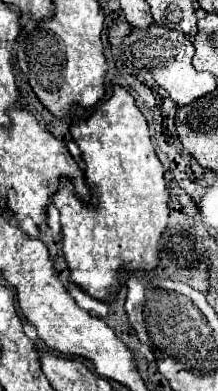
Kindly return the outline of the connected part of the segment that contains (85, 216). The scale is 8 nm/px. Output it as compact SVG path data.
M113 85L109 101L97 105L97 109L89 117L73 119L71 135L81 149L81 159L85 161L85 183L91 191L89 203L83 203L83 199L79 199L79 195L75 193L73 183L67 177L63 177L57 193L53 195L53 205L61 213L61 227L63 227L61 243L67 267L71 269L71 279L77 285L81 285L91 297L105 299L115 295L119 287L115 273L121 267L143 269L143 271L151 271L153 267L157 267L159 237L167 227L167 217L169 217L169 207L167 207L169 191L163 179L163 165L157 159L155 149L151 145L147 121L127 89Z

